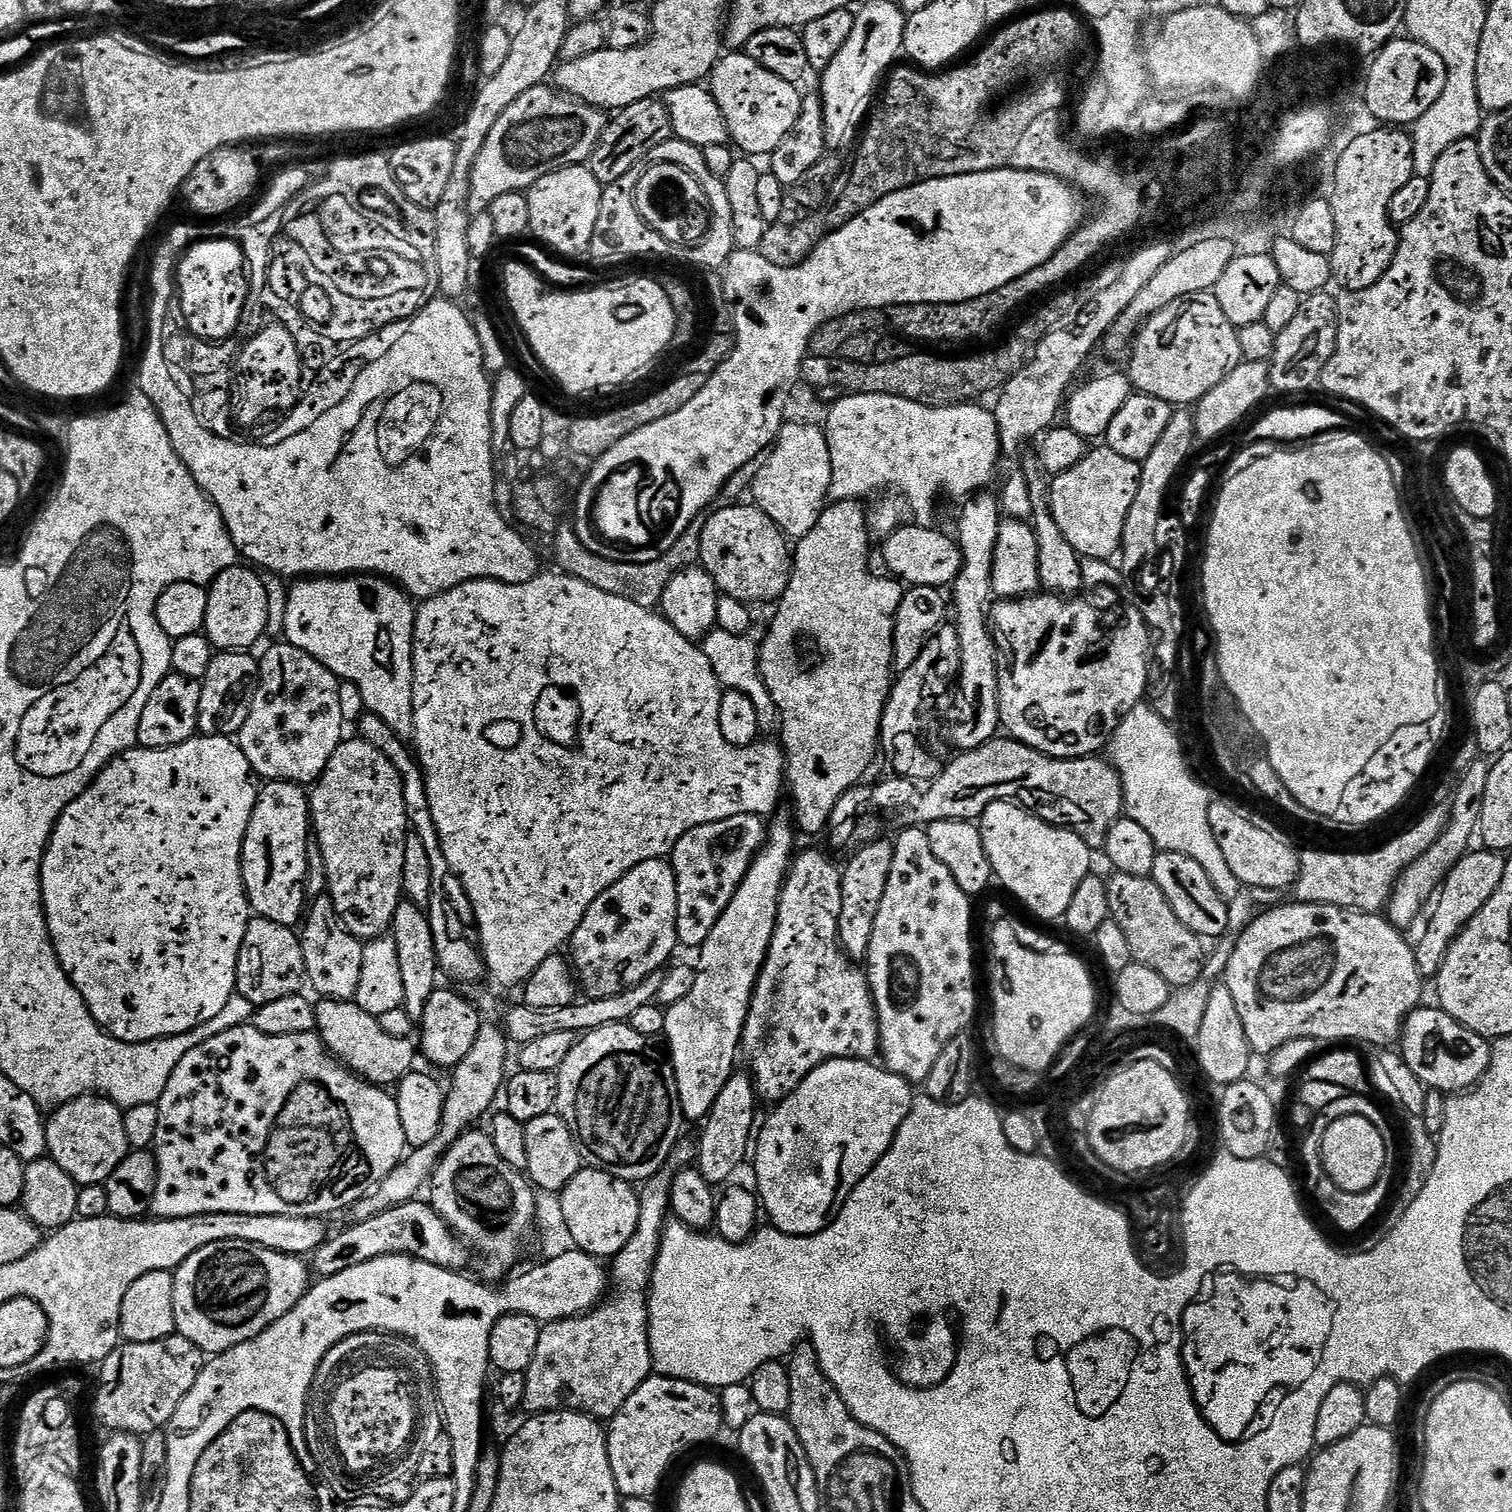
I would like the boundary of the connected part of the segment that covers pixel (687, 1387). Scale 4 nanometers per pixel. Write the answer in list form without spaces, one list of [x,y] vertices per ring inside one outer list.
[[[653,1374],[648,1377],[646,1382],[642,1382],[642,1386],[638,1386],[638,1390],[634,1390],[634,1394],[630,1394],[630,1398],[626,1398],[626,1406],[622,1406],[622,1410],[618,1410],[618,1414],[612,1417],[606,1428],[608,1434],[608,1453],[610,1454],[610,1468],[614,1470],[614,1480],[618,1486],[621,1497],[655,1497],[657,1495],[655,1492],[659,1490],[660,1483],[663,1482],[664,1475],[668,1472],[668,1467],[675,1462],[676,1455],[678,1455],[683,1448],[692,1448],[695,1444],[704,1444],[707,1440],[712,1440],[719,1434],[720,1427],[724,1424],[724,1408],[720,1405],[720,1400],[716,1396],[719,1395],[717,1395],[713,1389],[702,1386],[701,1384],[695,1384],[689,1380],[675,1380],[669,1376]]]

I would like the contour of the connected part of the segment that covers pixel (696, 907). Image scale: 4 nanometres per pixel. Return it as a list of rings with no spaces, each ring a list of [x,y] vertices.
[[[734,814],[734,818],[694,826],[694,830],[686,830],[686,834],[678,838],[672,848],[670,863],[678,894],[676,939],[683,947],[685,944],[694,950],[704,948],[710,930],[718,926],[718,918],[722,918],[730,898],[734,898],[742,878],[748,873],[752,859],[760,852],[765,835],[765,817]]]

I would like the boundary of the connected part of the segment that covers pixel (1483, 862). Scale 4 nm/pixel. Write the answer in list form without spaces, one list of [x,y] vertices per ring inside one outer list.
[[[1470,850],[1454,865],[1435,897],[1436,909],[1433,910],[1432,917],[1429,918],[1428,925],[1420,936],[1420,945],[1417,943],[1414,948],[1421,977],[1435,977],[1448,953],[1448,947],[1460,935],[1461,928],[1467,926],[1470,918],[1474,918],[1474,914],[1478,914],[1478,910],[1486,906],[1486,902],[1490,902],[1490,894],[1494,894],[1494,890],[1498,890],[1498,882],[1502,882],[1502,874],[1506,871],[1505,853],[1476,851]]]

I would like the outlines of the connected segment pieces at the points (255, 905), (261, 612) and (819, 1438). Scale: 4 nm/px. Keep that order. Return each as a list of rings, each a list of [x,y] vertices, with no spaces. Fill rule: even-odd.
[[[285,780],[265,783],[256,797],[240,855],[248,902],[261,921],[281,923],[293,929],[301,923],[306,912],[304,883],[308,880],[308,840],[310,844],[309,793],[301,785]]]
[[[237,566],[222,570],[212,581],[206,602],[203,631],[220,650],[252,650],[259,642],[264,628],[269,627],[266,615],[266,600],[260,587],[261,573],[248,566]]]
[[[810,1342],[797,1343],[786,1363],[790,1374],[790,1410],[786,1415],[812,1463],[819,1487],[823,1486],[826,1480],[844,1478],[848,1472],[846,1466],[854,1462],[854,1458],[882,1460],[882,1474],[912,1476],[908,1464],[900,1464],[903,1454],[896,1456],[898,1452],[892,1452],[894,1448],[888,1448],[887,1438],[858,1422],[846,1402],[842,1402],[838,1390],[822,1370],[816,1347]]]

